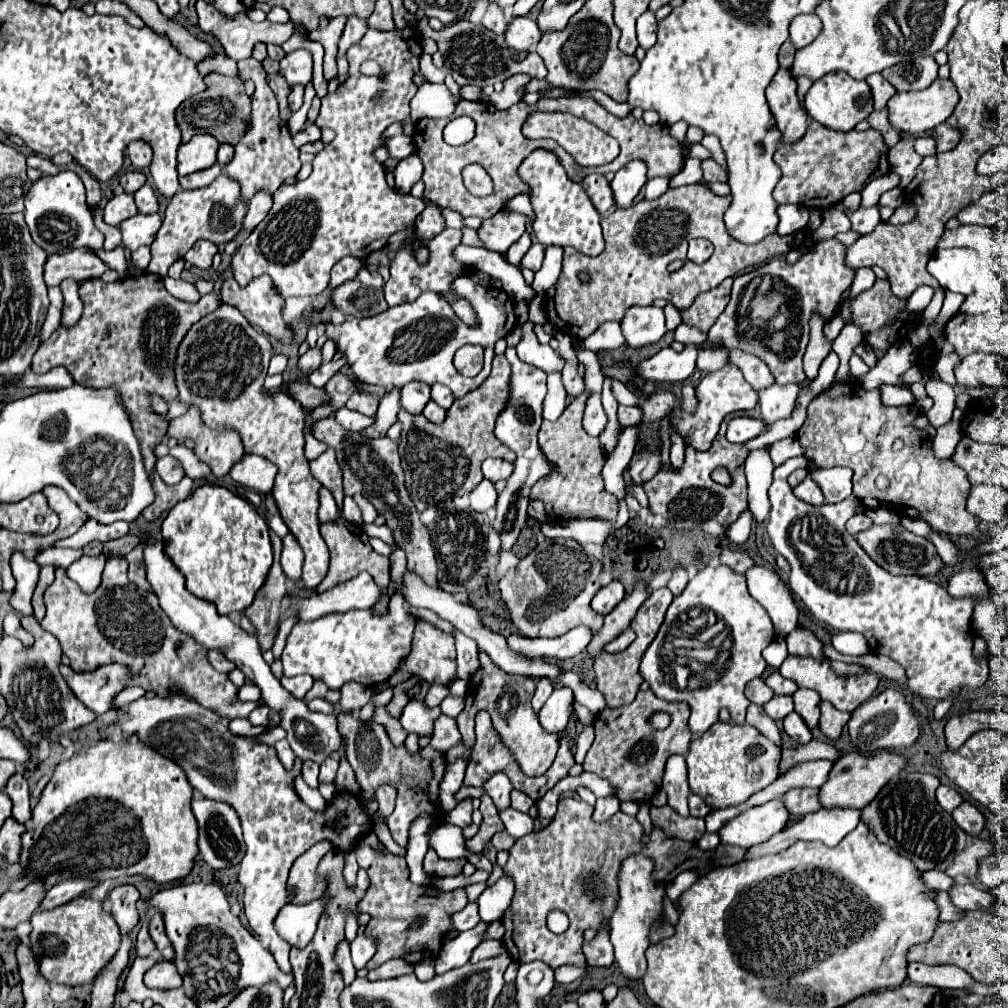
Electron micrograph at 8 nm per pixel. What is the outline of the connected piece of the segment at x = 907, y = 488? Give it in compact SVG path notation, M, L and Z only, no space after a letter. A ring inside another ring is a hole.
M858 381L852 383L832 383L826 391L822 391L810 405L808 405L808 419L796 433L800 445L806 449L806 459L820 465L832 467L842 465L854 471L854 495L868 507L868 509L890 509L910 519L922 519L934 531L956 535L956 537L984 537L986 531L980 529L976 517L966 511L966 497L970 491L970 481L964 469L960 469L952 459L938 459L932 451L932 437L928 431L914 427L916 417L922 415L916 405L904 407L886 407L880 399L878 389L866 391ZM864 463L870 465L864 477ZM884 475L888 479L886 489L876 487L876 479Z

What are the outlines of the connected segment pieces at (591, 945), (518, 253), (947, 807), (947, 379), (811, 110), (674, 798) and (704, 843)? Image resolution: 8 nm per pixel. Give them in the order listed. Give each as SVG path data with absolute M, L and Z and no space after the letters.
M606 927L598 929L592 941L584 941L586 963L592 967L610 967L614 963L614 947L610 943L610 931Z
M524 233L510 249L508 249L508 261L510 263L520 263L522 261L522 257L526 255L526 251L530 249L530 245L532 245L532 241L530 241L530 233Z
M940 785L936 789L936 797L938 797L938 803L944 811L954 811L964 801L962 795L954 787L948 787L948 785Z
M952 353L952 355L942 355L942 357L938 359L938 363L934 365L936 371L940 373L940 379L942 379L944 383L948 383L948 385L954 385L954 387L956 387L954 365L956 365L958 361L960 361L960 357L958 357L956 353Z
M844 71L828 73L822 79L814 81L810 91L806 93L804 107L814 121L818 121L820 125L824 125L832 131L842 131L842 133L852 131L860 121L864 121L874 111L872 93L870 93L868 83L866 81L856 81Z
M672 755L670 765L666 767L666 773L664 773L662 787L670 797L668 805L681 816L689 816L690 812L686 797L690 795L690 787L688 787L688 773L686 773L684 757Z
M705 833L697 842L698 847L704 851L714 850L720 844L718 833Z

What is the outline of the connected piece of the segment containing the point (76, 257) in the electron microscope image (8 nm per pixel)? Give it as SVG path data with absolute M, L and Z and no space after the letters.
M74 249L64 255L50 255L44 265L44 281L48 287L60 285L66 277L74 277L78 281L100 277L106 265L98 259L98 255L90 249Z

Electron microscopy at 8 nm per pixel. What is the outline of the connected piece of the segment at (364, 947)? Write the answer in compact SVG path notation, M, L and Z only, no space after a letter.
M358 935L354 939L354 945L350 943L350 947L354 947L354 955L352 955L354 967L356 969L364 969L366 963L372 959L374 951L376 951L376 939L368 937L368 935Z

